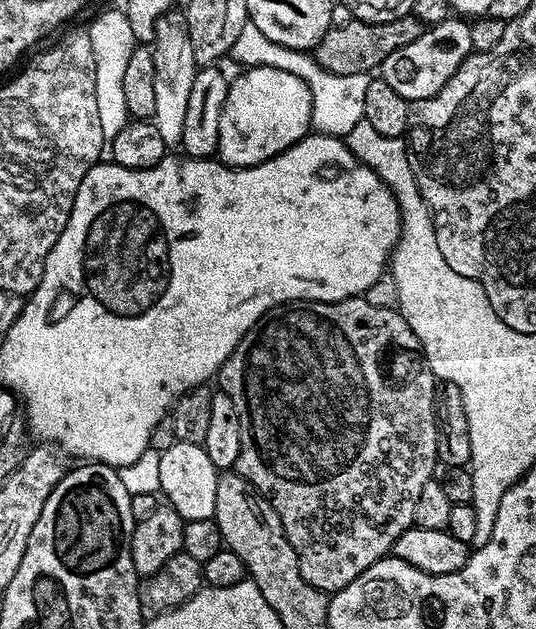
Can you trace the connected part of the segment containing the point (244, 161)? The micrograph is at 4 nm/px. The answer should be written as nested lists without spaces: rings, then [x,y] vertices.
[[[261,66],[240,73],[227,85],[217,156],[231,168],[252,168],[272,160],[312,131],[313,102],[310,86],[285,70]]]

